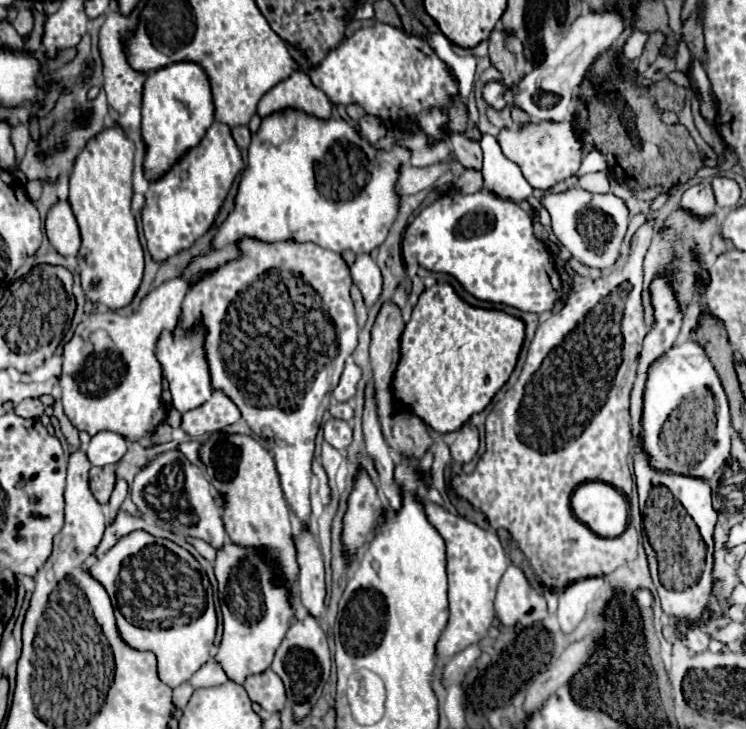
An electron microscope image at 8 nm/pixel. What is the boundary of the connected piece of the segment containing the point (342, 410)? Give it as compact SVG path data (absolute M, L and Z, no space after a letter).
M336 403L330 407L330 415L336 417L336 419L344 419L344 421L350 421L354 417L354 409L348 405L348 403Z

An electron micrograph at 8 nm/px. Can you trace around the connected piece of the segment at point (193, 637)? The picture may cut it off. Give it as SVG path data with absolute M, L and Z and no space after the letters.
M132 531L130 535L122 537L106 555L102 555L98 563L90 567L90 573L106 587L112 599L122 639L130 647L138 651L152 651L158 657L160 679L166 685L178 687L180 683L188 681L204 663L210 661L210 649L214 643L218 623L214 592L208 577L202 577L200 563L186 549L168 539L158 539L146 531Z

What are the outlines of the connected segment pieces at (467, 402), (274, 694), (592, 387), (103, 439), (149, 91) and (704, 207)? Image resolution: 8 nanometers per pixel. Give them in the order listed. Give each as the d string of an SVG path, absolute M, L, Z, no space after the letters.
M436 283L434 287L428 287L420 295L412 311L412 317L402 333L402 357L392 381L396 401L402 403L402 407L410 407L420 419L424 419L436 431L456 431L474 413L484 411L492 397L498 393L498 389L508 381L524 343L524 327L526 325L522 319L512 317L504 311L482 309L466 303L450 283Z
M266 669L258 675L250 675L244 681L244 689L248 691L250 699L260 703L260 707L268 713L278 713L286 703L282 679L272 669Z
M644 223L634 233L634 247L622 265L618 265L618 271L612 271L606 279L594 279L580 291L568 295L564 309L538 325L528 347L522 375L516 385L506 391L504 399L492 407L486 419L486 453L480 457L472 475L458 475L452 479L456 495L480 509L488 517L492 529L508 529L528 557L536 577L552 589L564 589L578 579L606 577L622 563L638 557L640 535L632 521L622 535L614 539L600 537L574 517L570 499L574 489L588 481L604 481L626 497L634 491L632 473L628 469L632 445L630 391L636 379L640 347L648 333L642 305L642 261L650 245L650 233L652 225Z
M100 431L90 439L86 449L86 457L92 465L110 465L118 463L126 453L126 439L110 431Z
M194 61L170 63L150 71L142 99L142 139L146 143L146 177L164 175L190 147L198 145L214 121L214 99L206 71Z
M702 181L698 185L688 187L684 191L684 195L682 195L680 205L686 207L686 209L690 209L692 213L696 213L700 217L712 215L714 213L714 207L716 207L716 199L714 199L712 185L708 181Z

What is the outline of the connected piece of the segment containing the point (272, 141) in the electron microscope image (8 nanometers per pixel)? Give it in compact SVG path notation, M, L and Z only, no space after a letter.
M294 109L274 113L266 117L258 133L252 135L252 143L248 147L248 167L240 179L234 211L218 229L212 245L214 249L222 249L224 245L236 243L244 237L260 239L264 243L292 239L298 243L316 243L336 253L346 249L356 255L370 253L382 245L396 217L398 195L394 191L394 183L400 163L406 163L408 157L408 149L396 145L388 151L376 151L354 131L352 125L342 119L320 121Z

